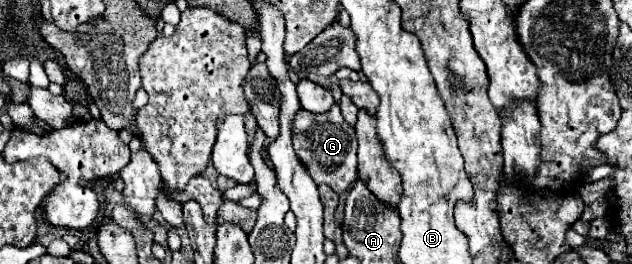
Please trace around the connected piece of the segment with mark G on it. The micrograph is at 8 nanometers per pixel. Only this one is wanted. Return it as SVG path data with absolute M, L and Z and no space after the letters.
M334 104L328 112L298 112L294 120L294 148L298 158L306 164L316 184L328 184L336 194L346 192L358 178L356 168L356 132L340 114L340 106Z

